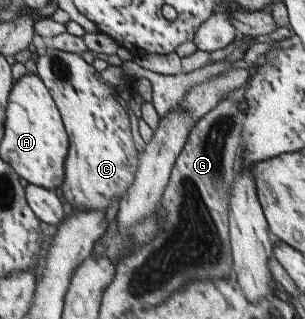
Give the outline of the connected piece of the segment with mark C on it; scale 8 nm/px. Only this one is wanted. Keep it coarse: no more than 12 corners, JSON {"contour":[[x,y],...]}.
{"contour":[[79,54],[37,75],[70,136],[61,188],[106,211],[135,183],[132,118]]}

